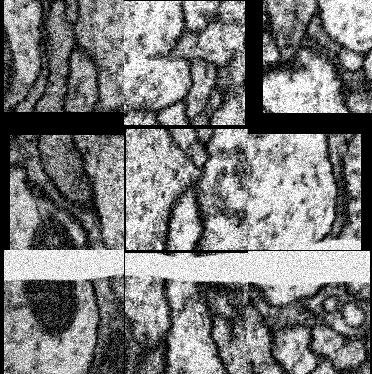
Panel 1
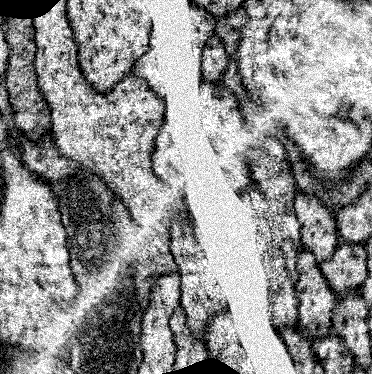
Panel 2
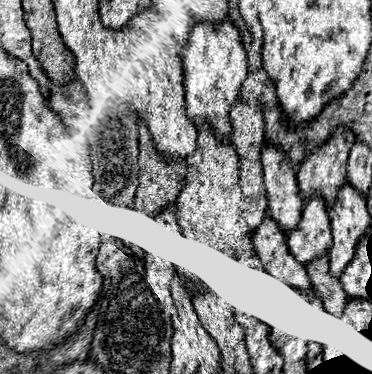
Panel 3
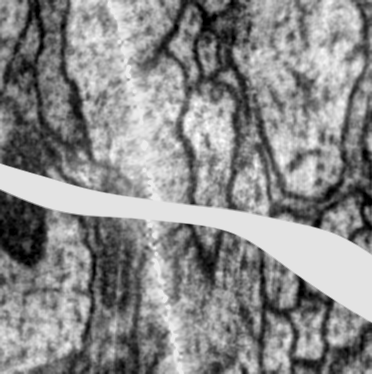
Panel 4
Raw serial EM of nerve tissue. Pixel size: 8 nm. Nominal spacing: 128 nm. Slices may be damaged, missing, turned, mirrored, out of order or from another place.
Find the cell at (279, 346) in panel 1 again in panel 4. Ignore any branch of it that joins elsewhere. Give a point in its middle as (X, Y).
(282, 281)

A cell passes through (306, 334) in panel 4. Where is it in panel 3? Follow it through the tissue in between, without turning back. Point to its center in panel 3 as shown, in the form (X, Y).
(313, 239)

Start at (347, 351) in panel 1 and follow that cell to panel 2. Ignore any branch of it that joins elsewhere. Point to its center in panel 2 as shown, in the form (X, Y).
(363, 219)

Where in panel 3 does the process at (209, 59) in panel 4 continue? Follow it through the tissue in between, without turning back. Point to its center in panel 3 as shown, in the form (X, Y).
(207, 5)

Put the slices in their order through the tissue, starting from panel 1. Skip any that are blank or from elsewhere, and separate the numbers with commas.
1, 4, 2, 3

